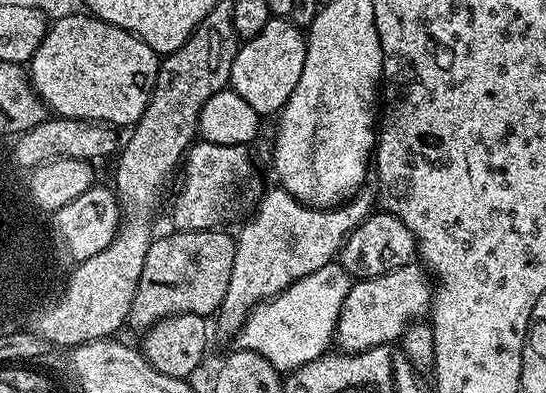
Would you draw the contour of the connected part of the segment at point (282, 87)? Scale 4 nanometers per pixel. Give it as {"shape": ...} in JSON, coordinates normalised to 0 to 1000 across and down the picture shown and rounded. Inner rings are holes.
{"shape":[[[518,46],[491,51],[474,87],[445,104],[432,130],[425,160],[421,224],[441,242],[471,290],[511,288],[531,249],[531,239],[538,239],[538,219],[546,219],[546,198],[553,198],[562,115],[551,64],[535,61]]]}

